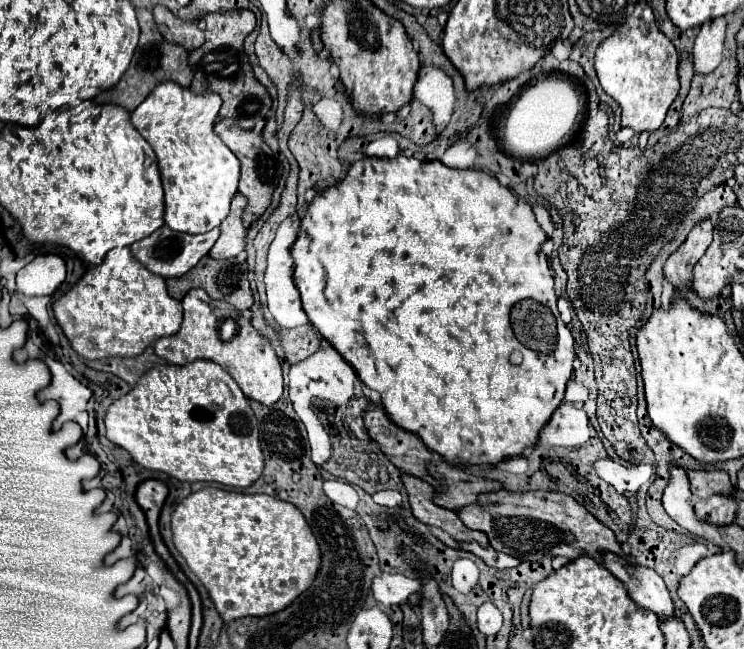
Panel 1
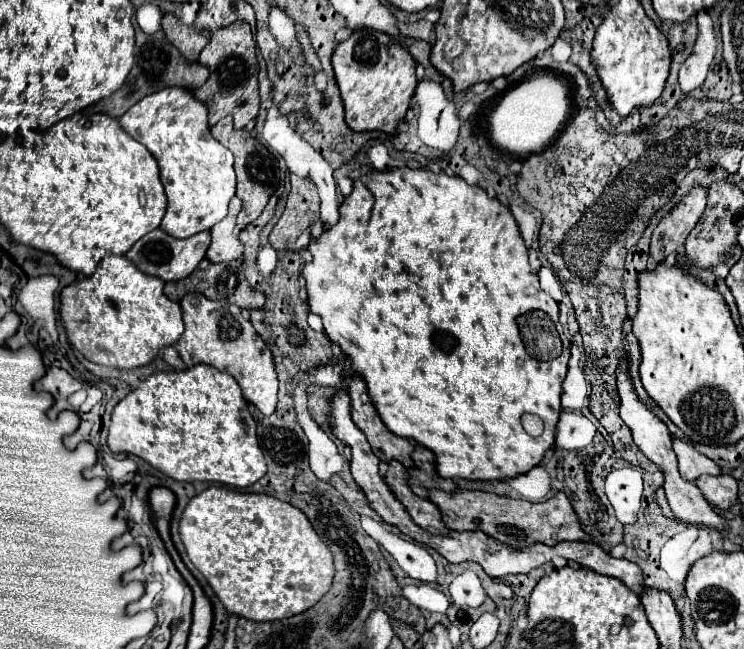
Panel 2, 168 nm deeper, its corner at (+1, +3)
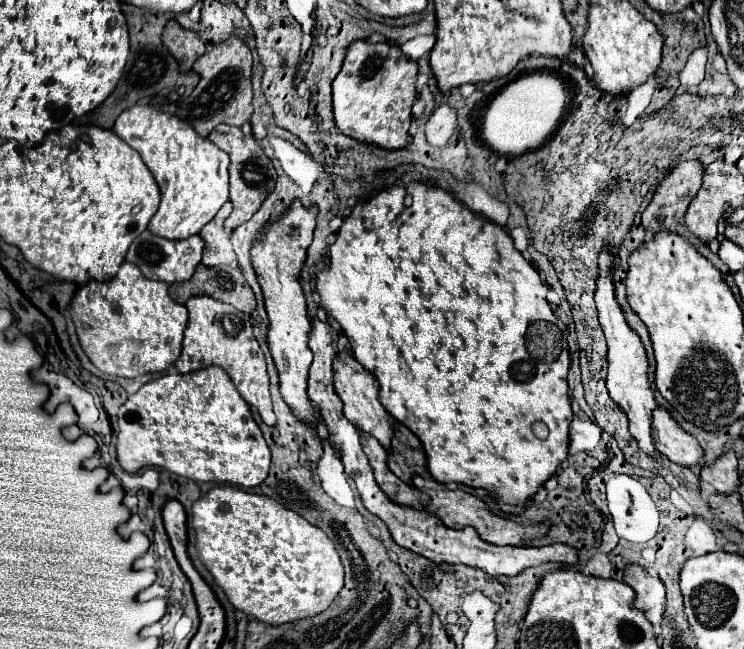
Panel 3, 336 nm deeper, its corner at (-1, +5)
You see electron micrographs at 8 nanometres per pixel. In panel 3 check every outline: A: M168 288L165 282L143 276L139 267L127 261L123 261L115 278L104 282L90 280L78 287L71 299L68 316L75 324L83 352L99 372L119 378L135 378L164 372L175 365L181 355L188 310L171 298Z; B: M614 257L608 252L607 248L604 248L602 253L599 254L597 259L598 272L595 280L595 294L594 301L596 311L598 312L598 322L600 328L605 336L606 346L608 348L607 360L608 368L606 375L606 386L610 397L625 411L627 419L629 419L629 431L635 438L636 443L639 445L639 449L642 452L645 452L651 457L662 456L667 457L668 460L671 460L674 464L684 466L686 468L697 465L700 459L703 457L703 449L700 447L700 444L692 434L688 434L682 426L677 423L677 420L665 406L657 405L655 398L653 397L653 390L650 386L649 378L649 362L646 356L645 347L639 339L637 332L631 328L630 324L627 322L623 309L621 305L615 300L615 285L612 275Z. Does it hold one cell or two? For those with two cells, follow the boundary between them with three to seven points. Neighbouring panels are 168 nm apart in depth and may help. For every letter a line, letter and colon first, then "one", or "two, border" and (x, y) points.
A: one
B: two, border (658, 405), (650, 415), (650, 436), (659, 455)

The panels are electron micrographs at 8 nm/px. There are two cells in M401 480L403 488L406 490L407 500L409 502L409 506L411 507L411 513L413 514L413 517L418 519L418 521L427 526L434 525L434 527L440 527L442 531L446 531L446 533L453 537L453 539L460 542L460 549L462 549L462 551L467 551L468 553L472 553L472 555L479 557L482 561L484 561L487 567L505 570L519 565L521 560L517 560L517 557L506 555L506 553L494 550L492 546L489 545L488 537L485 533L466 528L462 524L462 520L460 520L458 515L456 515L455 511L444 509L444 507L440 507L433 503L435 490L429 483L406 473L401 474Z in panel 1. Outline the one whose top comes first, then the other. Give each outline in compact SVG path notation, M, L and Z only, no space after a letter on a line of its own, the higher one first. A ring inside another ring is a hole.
M406 473L401 474L401 480L406 490L411 513L418 521L427 526L440 527L458 542L477 541L482 546L489 544L485 533L466 528L455 511L444 509L433 503L435 490L429 483Z
M477 541L460 542L460 549L479 557L484 561L487 567L493 569L511 569L519 565L521 562L521 560L517 560L517 557L496 551L489 544L487 546L482 546L480 543L477 543Z

